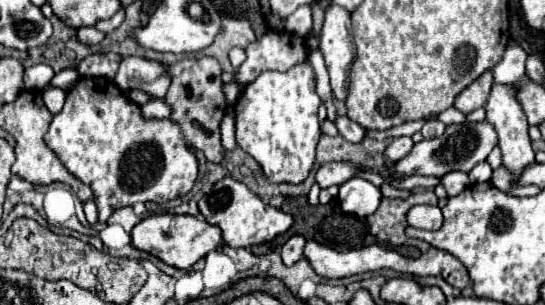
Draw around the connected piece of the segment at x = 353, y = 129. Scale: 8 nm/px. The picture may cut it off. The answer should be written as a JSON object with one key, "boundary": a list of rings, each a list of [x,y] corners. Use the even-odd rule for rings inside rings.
{"boundary":[[[336,115],[336,127],[340,135],[352,143],[358,143],[364,139],[364,129],[358,123],[350,121],[346,115]]]}

